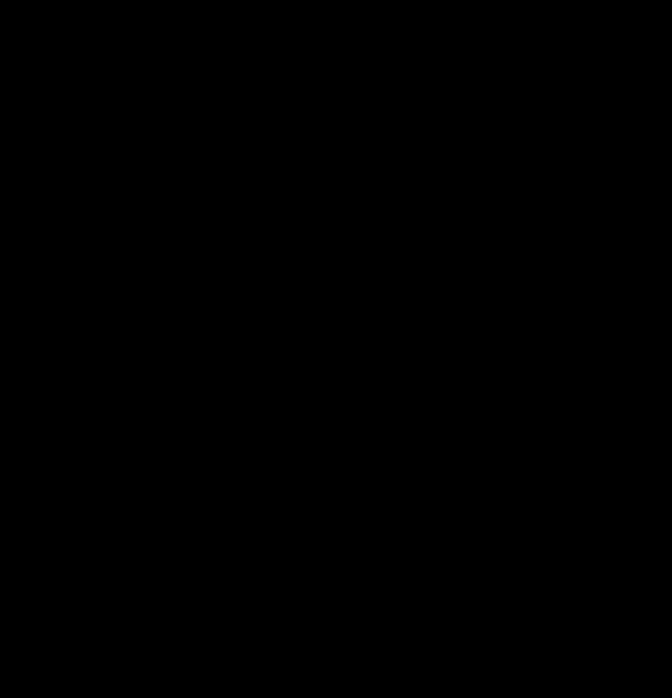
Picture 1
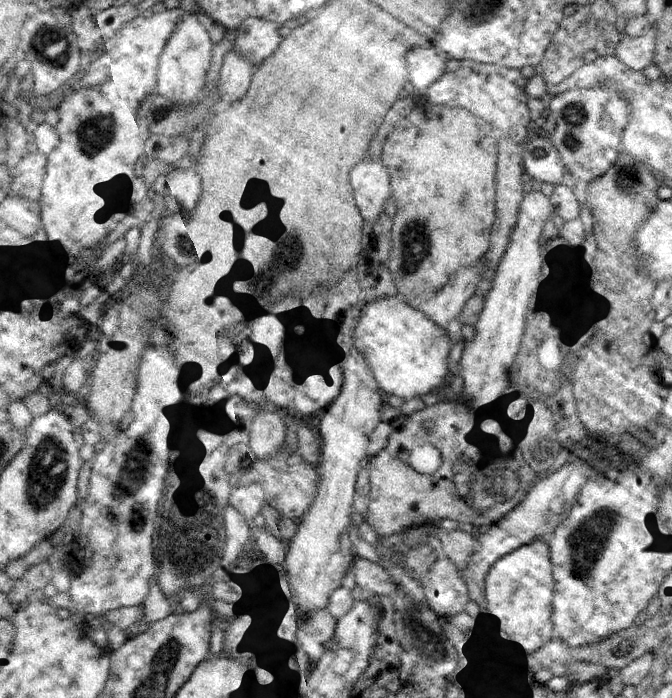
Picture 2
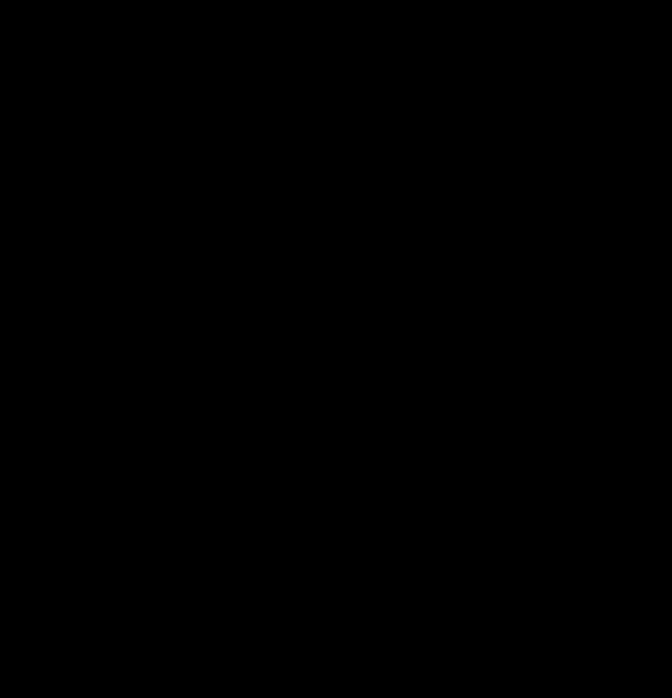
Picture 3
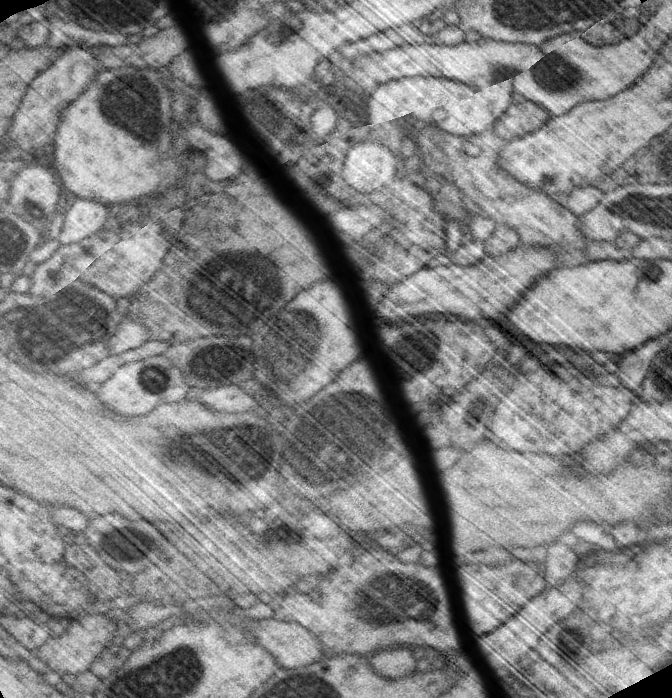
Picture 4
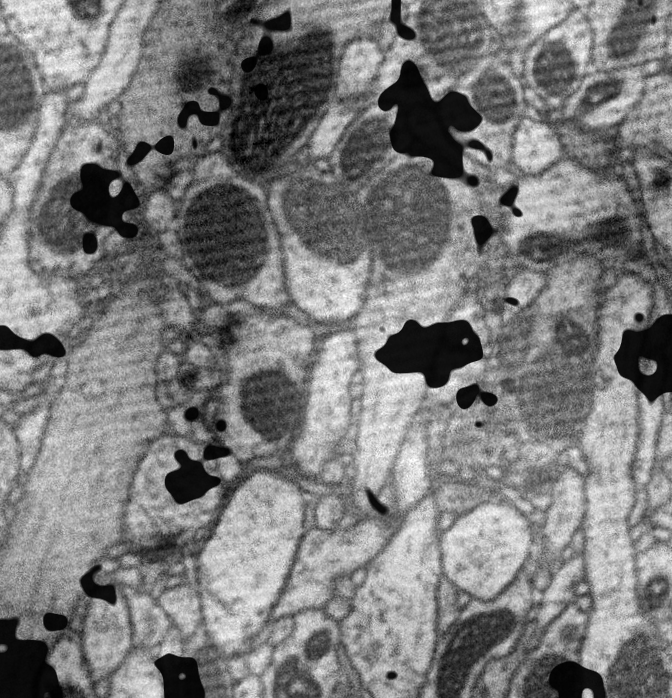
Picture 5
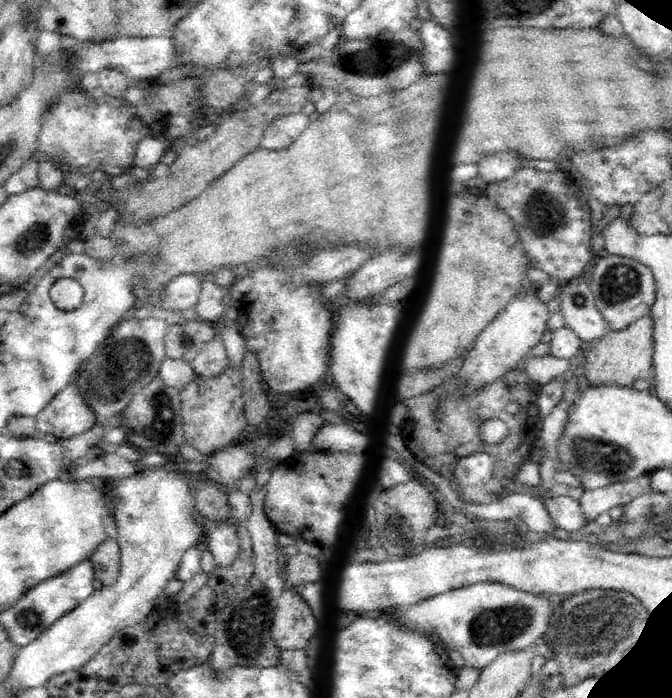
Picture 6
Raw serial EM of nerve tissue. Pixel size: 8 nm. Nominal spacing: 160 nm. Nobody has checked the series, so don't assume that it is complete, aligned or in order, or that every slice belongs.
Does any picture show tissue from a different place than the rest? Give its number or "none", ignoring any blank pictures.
none

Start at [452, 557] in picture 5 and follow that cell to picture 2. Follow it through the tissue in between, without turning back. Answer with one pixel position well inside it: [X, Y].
[520, 588]

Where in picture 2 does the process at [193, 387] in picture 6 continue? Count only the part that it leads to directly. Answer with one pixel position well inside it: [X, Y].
[288, 482]

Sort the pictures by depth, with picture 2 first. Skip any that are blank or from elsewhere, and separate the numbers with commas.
2, 6, 4, 5

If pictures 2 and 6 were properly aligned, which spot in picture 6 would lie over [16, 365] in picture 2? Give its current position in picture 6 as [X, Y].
[48, 145]

